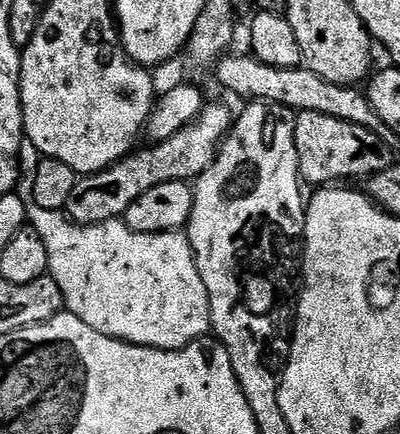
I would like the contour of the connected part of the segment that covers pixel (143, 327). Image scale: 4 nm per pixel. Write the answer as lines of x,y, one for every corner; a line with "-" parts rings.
27,150
22,156
22,188
20,187
20,195
24,206
26,207
26,219
29,227
36,230
36,234
40,234
40,238
44,238
44,246
48,250
48,262
50,263
49,276
56,282
56,286
60,286
62,291
62,302
65,311
71,312
76,318
80,318
88,326
92,326
92,330
96,330
100,334
110,336
113,340
125,340
128,344
139,344
142,348
169,348
177,350
179,348
187,348
193,340
201,340
211,331
210,326
210,303
208,302
208,290
204,290
204,278
200,278
200,270
196,266
196,258
194,251
190,245
190,240
181,231
176,232
157,232
156,234
140,234
134,232
126,225
125,219
109,220
108,222
100,222
99,224
75,224
65,211
57,212
56,210
44,210
44,206
36,206
36,194
32,194
32,186
36,178
36,166
40,159
39,153
33,150

